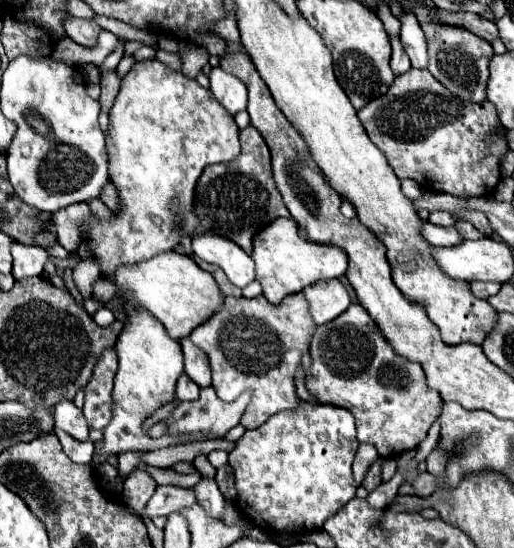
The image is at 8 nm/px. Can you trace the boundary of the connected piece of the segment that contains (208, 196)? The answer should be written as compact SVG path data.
M248 125L240 131L242 153L230 163L218 163L204 169L196 183L194 193L194 213L200 219L194 235L202 233L216 233L228 237L236 245L240 245L246 253L252 253L252 239L260 233L268 223L278 217L290 217L280 191L272 179L270 169L270 151L264 143L262 135Z

